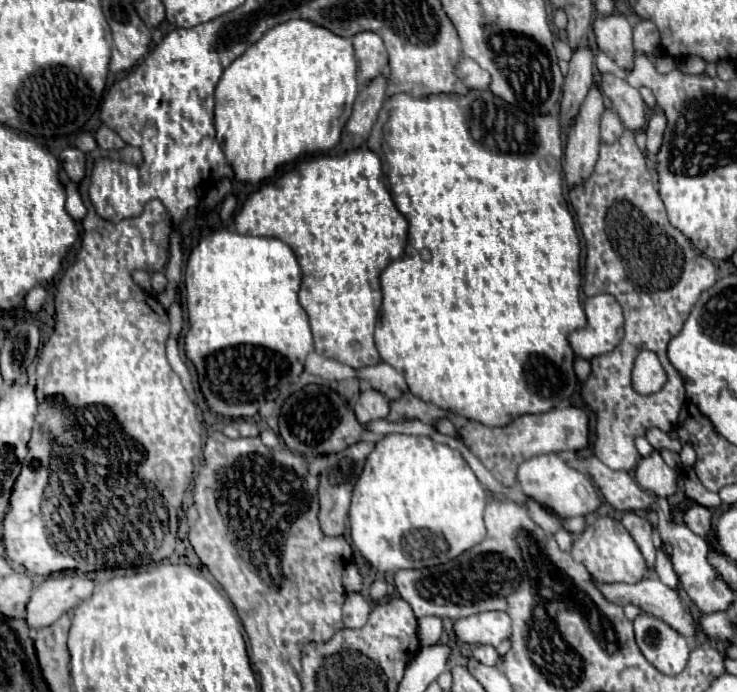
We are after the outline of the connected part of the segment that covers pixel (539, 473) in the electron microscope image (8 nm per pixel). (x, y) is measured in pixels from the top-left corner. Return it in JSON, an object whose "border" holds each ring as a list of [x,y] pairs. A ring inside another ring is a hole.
{"border":[[[542,454],[526,460],[518,468],[518,482],[522,486],[522,492],[530,498],[534,498],[538,504],[546,506],[560,518],[572,518],[572,516],[588,516],[600,508],[600,498],[596,494],[596,486],[592,478],[578,472],[576,468],[570,468],[564,458],[558,454]],[[588,480],[590,480],[590,494],[588,494]]]}

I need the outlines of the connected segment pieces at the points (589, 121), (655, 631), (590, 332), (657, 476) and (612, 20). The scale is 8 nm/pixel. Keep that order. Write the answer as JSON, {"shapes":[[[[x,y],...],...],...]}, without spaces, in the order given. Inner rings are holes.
{"shapes":[[[[594,84],[584,98],[566,140],[564,174],[570,186],[582,184],[594,170],[600,148],[600,116],[604,112],[602,92]]],[[[656,616],[634,618],[634,634],[644,658],[664,674],[680,674],[688,662],[688,644],[674,628]]],[[[612,294],[588,298],[584,310],[588,324],[582,330],[574,330],[568,340],[576,356],[590,360],[618,346],[624,334],[624,316],[618,300]]],[[[654,450],[646,458],[640,458],[636,466],[636,482],[658,498],[668,498],[676,492],[676,478],[678,478],[676,470],[672,470],[662,460],[658,450]]],[[[620,14],[598,18],[594,22],[594,34],[598,48],[612,58],[620,68],[630,72],[634,68],[634,46],[632,46],[632,26]]]]}

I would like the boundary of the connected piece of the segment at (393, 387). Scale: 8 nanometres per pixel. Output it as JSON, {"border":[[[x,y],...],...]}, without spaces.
{"border":[[[382,362],[382,364],[376,364],[376,366],[366,366],[366,368],[360,368],[356,370],[356,376],[360,380],[368,380],[370,386],[378,392],[382,392],[388,400],[394,400],[398,398],[402,392],[408,390],[406,386],[406,380],[402,378],[402,374],[398,374],[390,364]]]}

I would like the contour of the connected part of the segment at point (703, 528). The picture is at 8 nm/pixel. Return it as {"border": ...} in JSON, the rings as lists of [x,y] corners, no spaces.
{"border":[[[690,504],[686,510],[684,510],[684,524],[694,530],[694,534],[706,538],[706,544],[712,542],[714,538],[714,528],[712,528],[712,510],[706,508],[706,506],[700,506],[700,504]]]}

